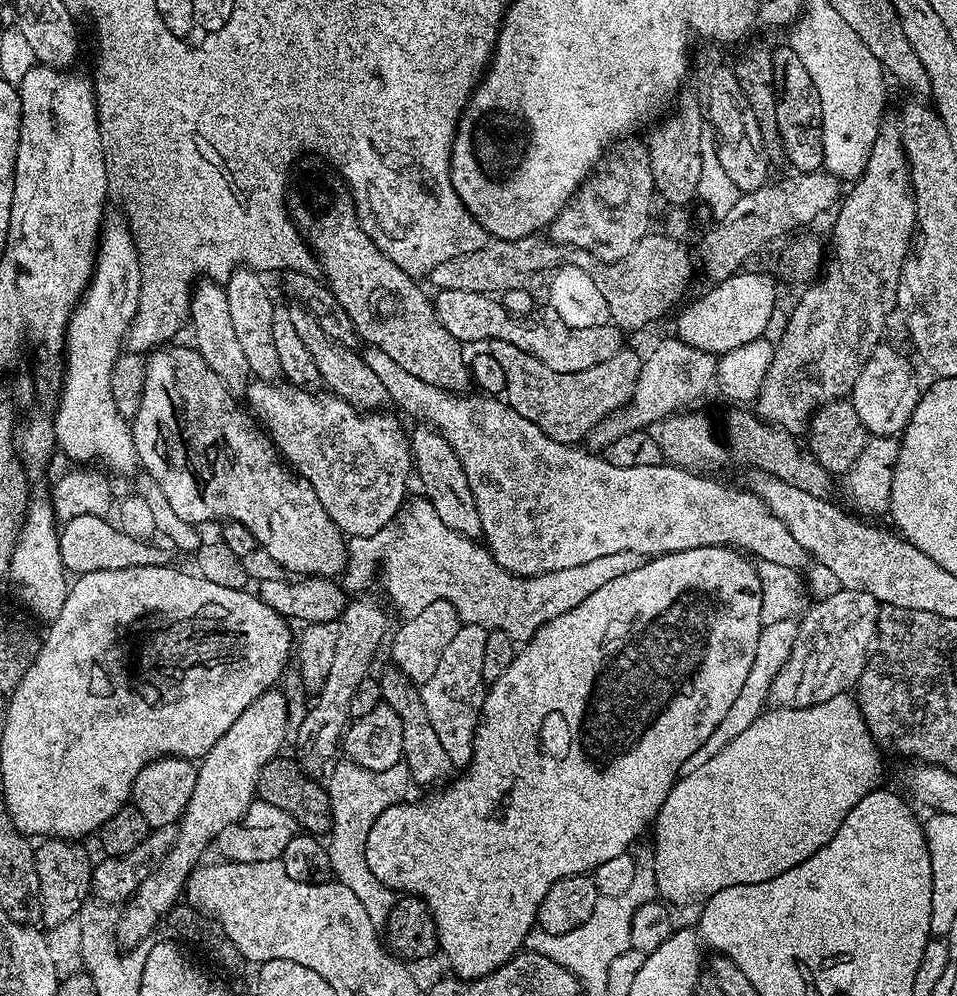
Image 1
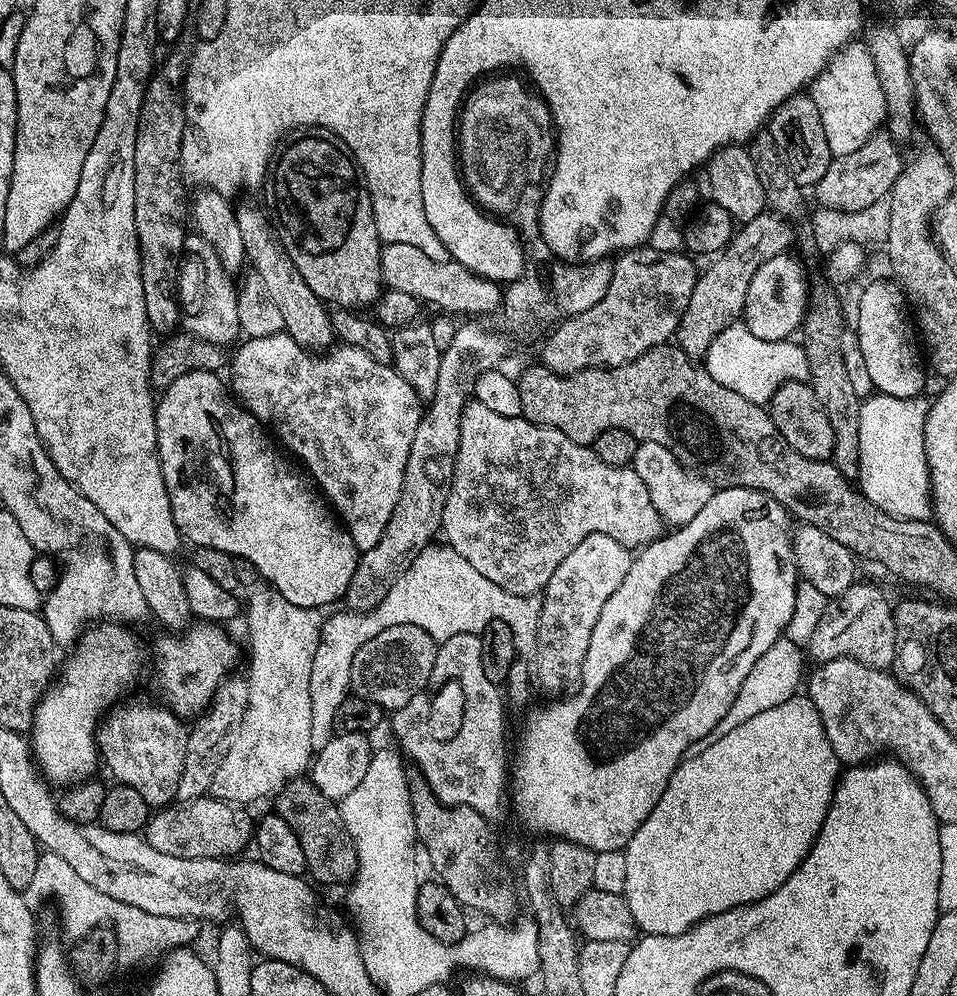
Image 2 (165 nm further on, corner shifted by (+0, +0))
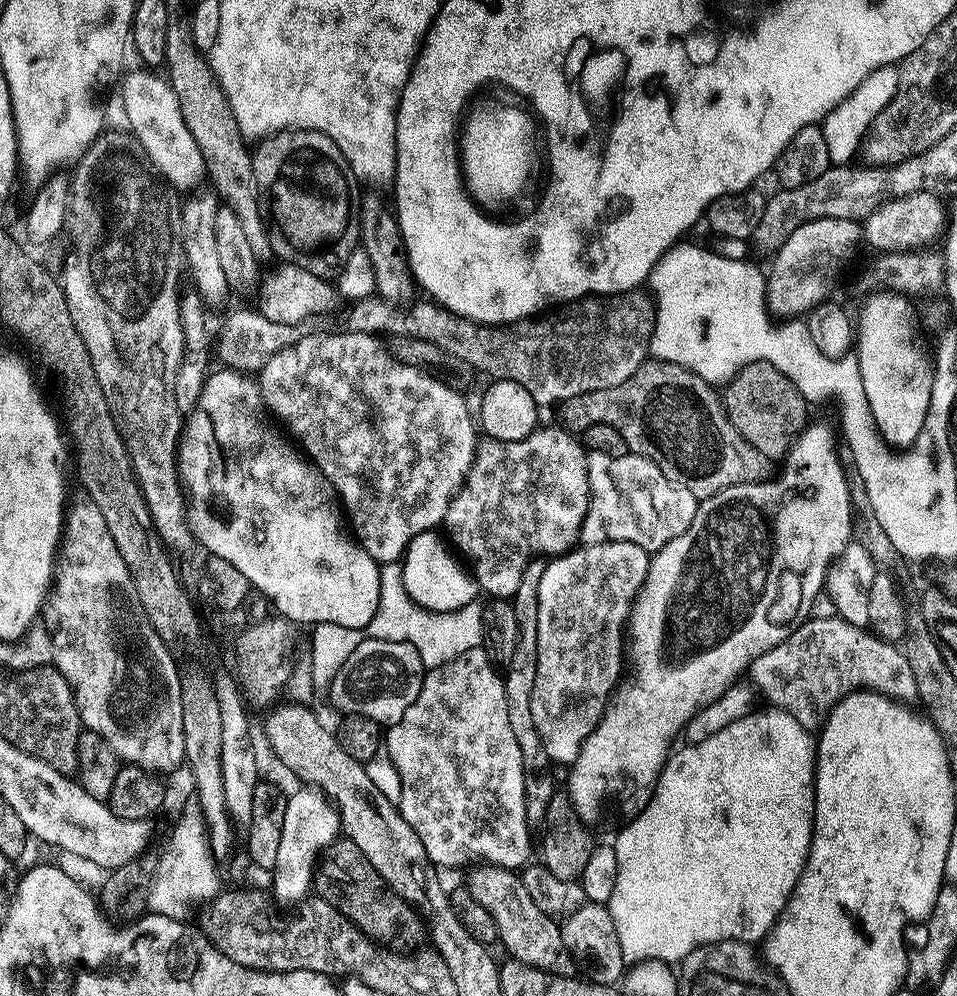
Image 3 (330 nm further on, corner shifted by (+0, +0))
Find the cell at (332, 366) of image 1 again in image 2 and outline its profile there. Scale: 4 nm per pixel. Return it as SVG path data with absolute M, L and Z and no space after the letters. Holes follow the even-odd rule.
M237 203L235 209L238 218L238 230L242 234L242 242L246 245L247 263L250 265L251 271L256 272L258 278L262 278L270 298L278 305L284 322L284 332L290 338L294 338L294 342L298 342L298 346L303 348L309 350L331 349L334 344L334 333L329 309L324 309L327 308L325 301L320 300L318 294L314 294L314 290L310 290L310 286L306 286L306 278L302 278L302 274L298 274L298 266L294 266L294 258L290 258L286 246L280 241L280 233L275 223L270 219L269 213L265 209L263 212L256 204Z

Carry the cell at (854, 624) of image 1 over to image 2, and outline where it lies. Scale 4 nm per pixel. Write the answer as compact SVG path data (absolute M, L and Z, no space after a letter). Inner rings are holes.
M863 580L852 584L840 596L829 601L809 642L809 657L811 654L817 663L850 657L864 665L874 666L875 669L889 669L895 663L897 650L893 614L891 602L889 604L878 587Z

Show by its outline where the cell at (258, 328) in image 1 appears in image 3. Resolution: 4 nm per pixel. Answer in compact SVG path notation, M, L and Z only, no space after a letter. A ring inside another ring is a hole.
M144 71L148 72L132 72L129 76L127 73L119 85L120 100L124 103L124 116L132 127L128 128L131 135L144 148L153 169L163 176L177 193L195 193L197 191L195 188L206 180L202 150L198 150L198 142L194 142L194 134L190 134L182 118L180 103L171 83L163 75L155 76L152 73L155 71Z

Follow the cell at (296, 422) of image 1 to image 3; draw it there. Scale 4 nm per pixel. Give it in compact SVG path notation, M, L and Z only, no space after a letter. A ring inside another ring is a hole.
M351 330L320 332L317 336L304 334L300 340L278 350L265 362L264 367L258 372L258 383L264 399L264 407L291 433L295 443L302 449L303 455L319 466L322 474L326 474L326 478L334 486L354 539L363 546L366 554L370 554L370 558L374 558L377 564L383 566L397 563L403 557L405 550L408 549L408 544L413 536L444 524L444 516L448 512L450 502L453 496L460 491L472 465L472 457L476 453L478 443L478 428L475 423L468 424L467 418L464 417L468 408L464 405L463 398L460 397L463 395L457 389L451 388L449 384L445 384L433 373L419 372L414 366L406 366L402 362L398 362L388 353L387 347L381 341L379 344L378 341L380 340L375 335Z

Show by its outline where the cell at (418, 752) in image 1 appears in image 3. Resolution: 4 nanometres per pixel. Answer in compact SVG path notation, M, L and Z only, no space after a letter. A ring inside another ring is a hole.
M487 862L480 866L469 874L466 886L470 894L474 894L475 900L489 912L490 918L494 918L496 935L499 943L504 943L507 955L555 976L576 976L578 965L566 950L566 942L562 942L560 924L538 907L528 892L527 883L523 879L519 880L516 877L519 875L513 869L500 868Z

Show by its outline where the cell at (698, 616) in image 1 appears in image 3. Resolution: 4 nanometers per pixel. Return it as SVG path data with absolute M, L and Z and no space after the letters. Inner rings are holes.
M809 423L804 429L803 435L799 437L796 444L789 450L786 457L786 476L782 480L769 478L763 482L755 484L735 484L726 490L722 490L713 496L703 497L699 501L694 522L678 538L666 542L662 550L658 550L649 559L648 573L644 579L644 584L640 587L640 593L632 601L632 611L628 617L626 625L626 660L632 663L632 673L625 675L619 681L614 692L614 699L604 710L598 726L586 738L586 742L580 748L576 760L567 769L568 785L566 791L572 800L574 810L580 815L581 820L589 826L600 824L616 824L632 820L642 809L648 805L650 798L656 789L658 778L664 769L664 763L669 758L670 749L673 747L672 739L679 737L684 728L694 718L696 712L704 707L710 706L720 695L725 694L729 685L735 684L741 677L751 669L753 662L766 654L766 650L774 650L798 626L805 624L812 615L812 607L815 599L826 588L828 579L828 565L832 563L837 552L845 548L854 536L854 510L851 506L851 496L848 493L848 480L844 478L844 470L836 461L836 452L832 449L832 432L824 424ZM696 600L696 620L688 624L688 632L696 636L696 644L688 644L684 636L680 636L672 644L672 604L692 604Z

